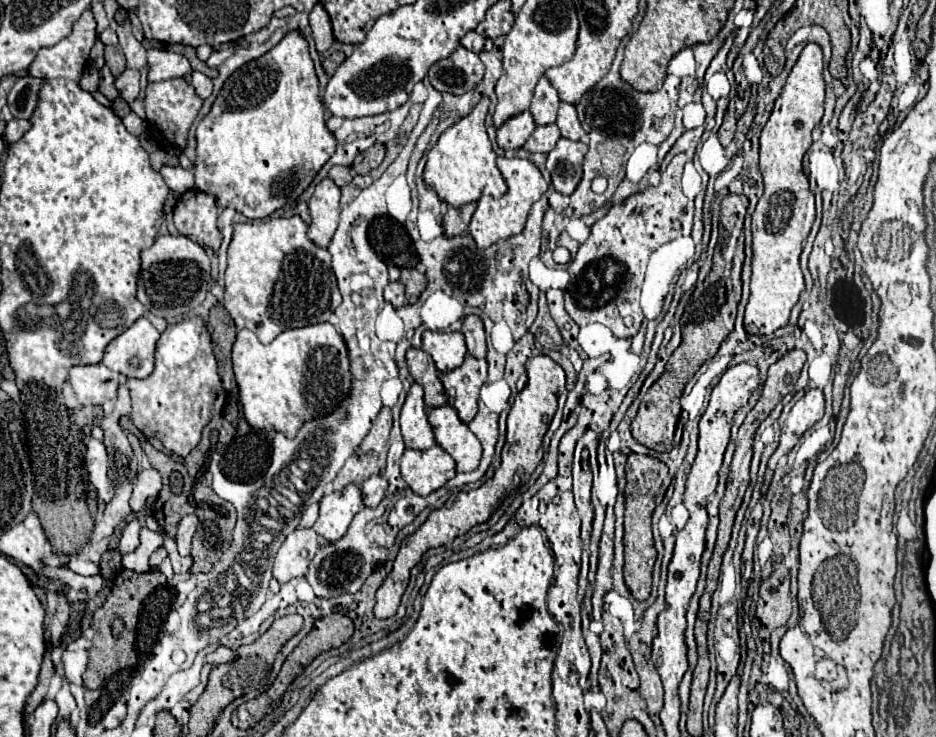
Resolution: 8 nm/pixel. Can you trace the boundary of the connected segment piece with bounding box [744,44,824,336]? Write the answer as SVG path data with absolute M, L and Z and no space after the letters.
M808 44L800 58L796 60L790 76L784 84L782 94L778 96L772 114L760 134L760 172L764 176L764 194L758 200L758 206L752 214L752 282L750 282L750 300L746 304L744 330L756 336L772 336L774 330L788 324L790 310L798 302L804 290L804 276L800 272L800 252L802 244L810 234L814 224L814 194L810 192L808 178L802 170L802 158L812 144L812 130L820 124L824 114L824 78L822 78L822 48L818 44Z

